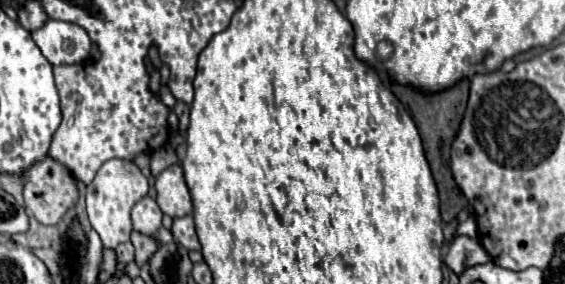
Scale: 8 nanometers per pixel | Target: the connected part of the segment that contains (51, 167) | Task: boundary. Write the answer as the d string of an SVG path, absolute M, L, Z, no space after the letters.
M50 154L32 164L26 172L24 172L24 186L22 186L22 196L26 202L26 208L30 210L30 214L46 224L46 226L54 226L58 224L58 220L76 206L78 202L78 186L76 186L76 178L72 176L72 172L68 172L68 168L64 164L60 164L58 160L54 160Z

